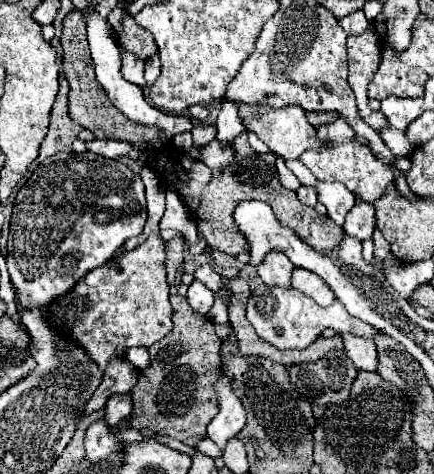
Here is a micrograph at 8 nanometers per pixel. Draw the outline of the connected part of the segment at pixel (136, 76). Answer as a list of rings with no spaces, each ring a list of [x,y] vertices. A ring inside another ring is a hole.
[[[121,52],[121,58],[123,58],[123,68],[121,68],[123,78],[125,78],[127,82],[133,82],[133,84],[145,88],[145,86],[147,86],[145,76],[143,76],[143,64],[145,64],[145,62],[139,60],[139,58],[135,58],[135,56],[129,54],[129,52]]]

